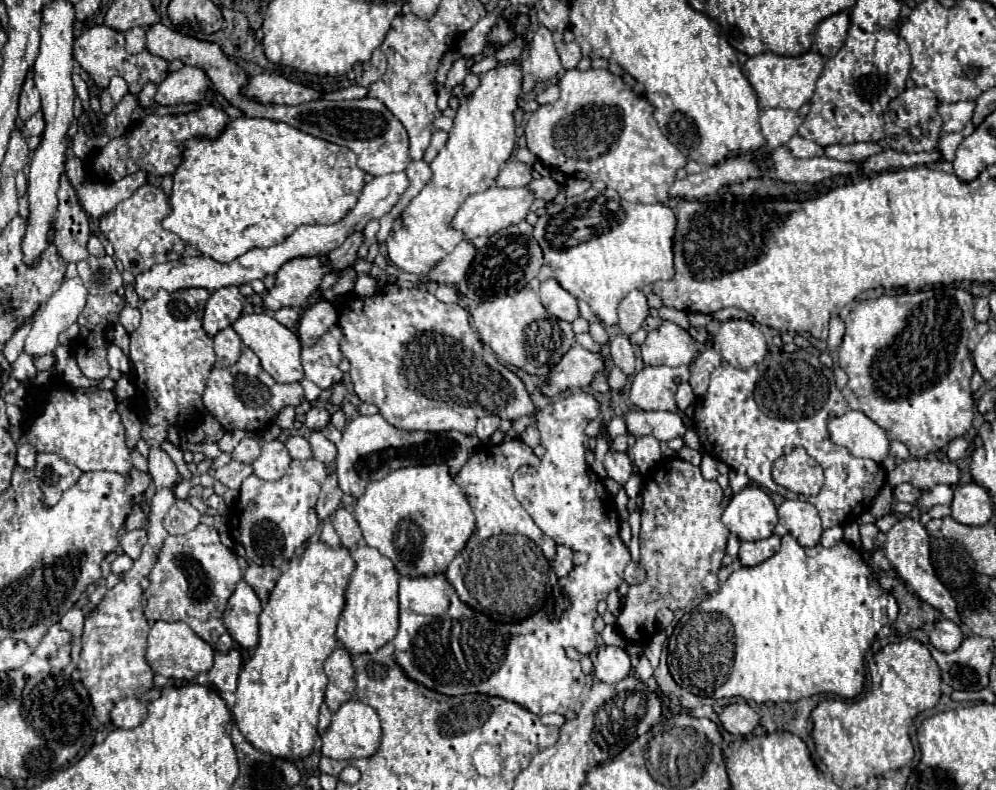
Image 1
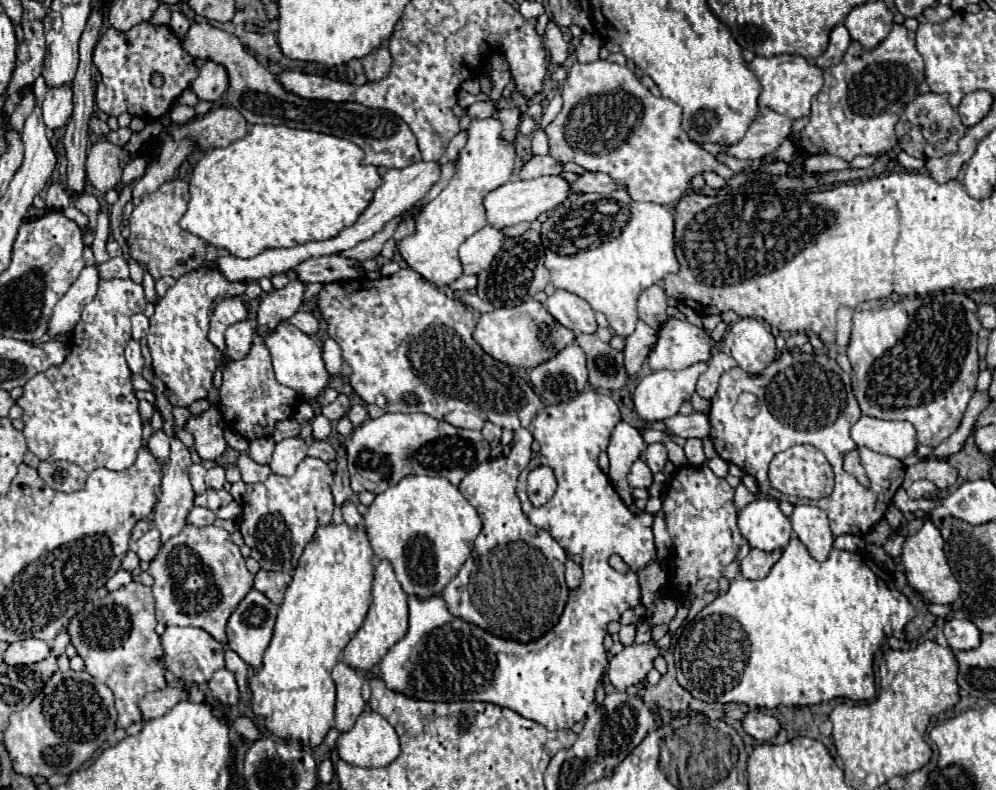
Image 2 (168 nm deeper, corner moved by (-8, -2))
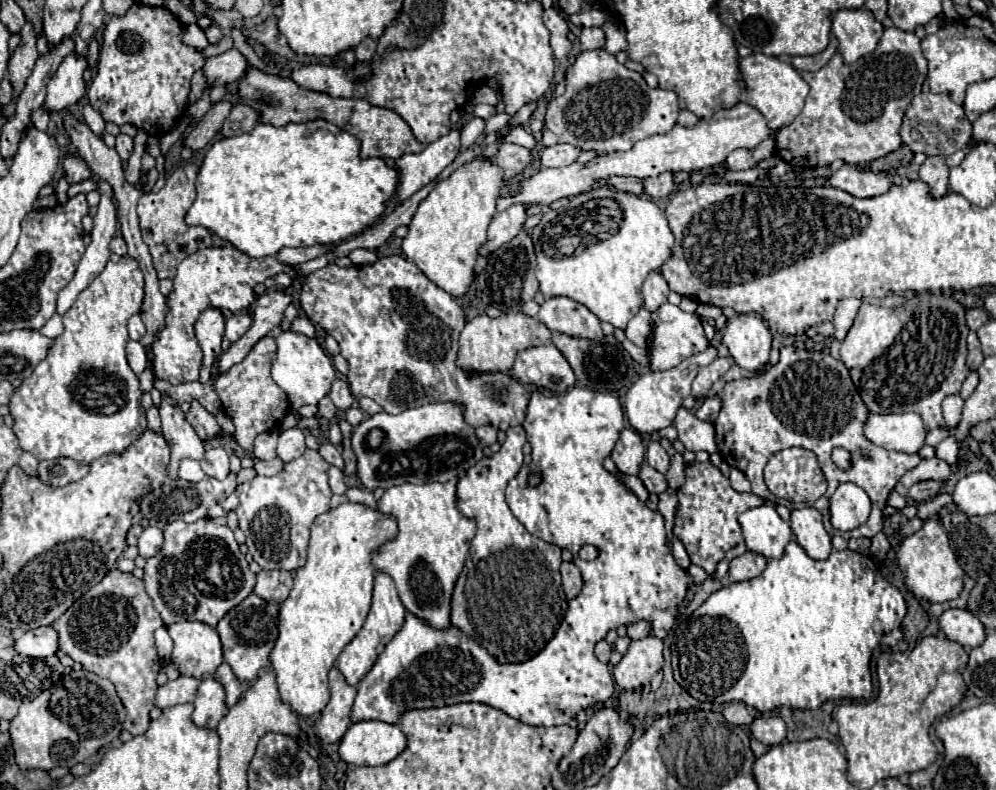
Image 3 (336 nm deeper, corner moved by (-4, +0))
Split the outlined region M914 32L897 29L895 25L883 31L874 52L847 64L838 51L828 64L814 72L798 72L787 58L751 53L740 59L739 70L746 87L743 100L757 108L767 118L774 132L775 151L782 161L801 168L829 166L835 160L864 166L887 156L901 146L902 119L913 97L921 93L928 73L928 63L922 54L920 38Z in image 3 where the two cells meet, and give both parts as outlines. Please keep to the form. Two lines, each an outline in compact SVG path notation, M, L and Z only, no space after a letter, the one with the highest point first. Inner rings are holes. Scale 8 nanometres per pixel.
M897 29L883 31L874 52L847 64L838 51L828 64L801 77L810 90L801 114L774 134L775 151L782 161L801 168L829 166L835 160L864 166L887 156L901 146L902 119L913 97L921 93L928 73L920 38L914 32Z
M751 53L740 59L739 70L746 84L743 100L763 113L772 132L791 124L801 114L810 86L787 58Z

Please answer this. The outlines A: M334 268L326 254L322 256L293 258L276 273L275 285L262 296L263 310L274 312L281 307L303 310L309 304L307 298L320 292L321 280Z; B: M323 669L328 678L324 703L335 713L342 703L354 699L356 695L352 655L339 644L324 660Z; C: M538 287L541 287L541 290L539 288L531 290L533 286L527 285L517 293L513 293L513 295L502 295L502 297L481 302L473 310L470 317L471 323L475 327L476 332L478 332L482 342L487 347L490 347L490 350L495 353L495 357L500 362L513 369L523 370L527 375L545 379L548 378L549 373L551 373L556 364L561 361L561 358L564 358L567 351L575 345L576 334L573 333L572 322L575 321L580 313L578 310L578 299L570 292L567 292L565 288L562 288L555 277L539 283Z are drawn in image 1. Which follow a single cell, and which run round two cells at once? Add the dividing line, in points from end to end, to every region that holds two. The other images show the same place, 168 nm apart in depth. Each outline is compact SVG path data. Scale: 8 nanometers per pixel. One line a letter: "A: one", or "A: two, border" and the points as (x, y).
A: one
B: one
C: two, border (537, 290), (540, 302), (551, 315), (571, 323)

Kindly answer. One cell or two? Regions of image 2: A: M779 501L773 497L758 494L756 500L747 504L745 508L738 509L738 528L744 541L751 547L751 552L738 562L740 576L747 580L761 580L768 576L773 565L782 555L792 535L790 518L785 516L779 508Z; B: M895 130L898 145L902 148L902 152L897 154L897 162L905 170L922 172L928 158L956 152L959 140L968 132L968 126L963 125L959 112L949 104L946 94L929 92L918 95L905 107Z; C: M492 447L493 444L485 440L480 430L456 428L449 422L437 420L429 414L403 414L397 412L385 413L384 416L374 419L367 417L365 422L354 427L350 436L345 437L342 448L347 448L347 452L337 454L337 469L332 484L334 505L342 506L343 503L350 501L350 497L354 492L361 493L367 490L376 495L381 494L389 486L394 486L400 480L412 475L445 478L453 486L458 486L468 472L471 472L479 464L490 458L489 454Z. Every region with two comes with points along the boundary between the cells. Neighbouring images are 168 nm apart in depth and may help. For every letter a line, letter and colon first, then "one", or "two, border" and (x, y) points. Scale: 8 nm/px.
A: two, border (751, 549), (755, 548), (763, 551), (779, 549), (781, 551)
B: two, border (902, 150), (914, 157), (922, 157), (926, 160)
C: two, border (344, 453), (349, 474), (349, 485), (354, 491)

